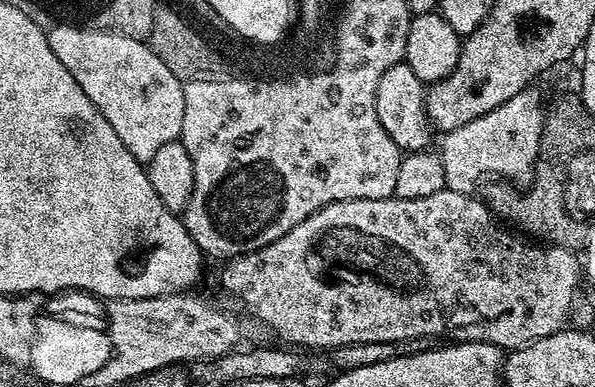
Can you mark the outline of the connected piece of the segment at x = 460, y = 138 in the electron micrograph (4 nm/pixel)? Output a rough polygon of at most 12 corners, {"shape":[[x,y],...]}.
{"shape":[[529,88],[443,135],[446,188],[533,175],[544,127]]}

